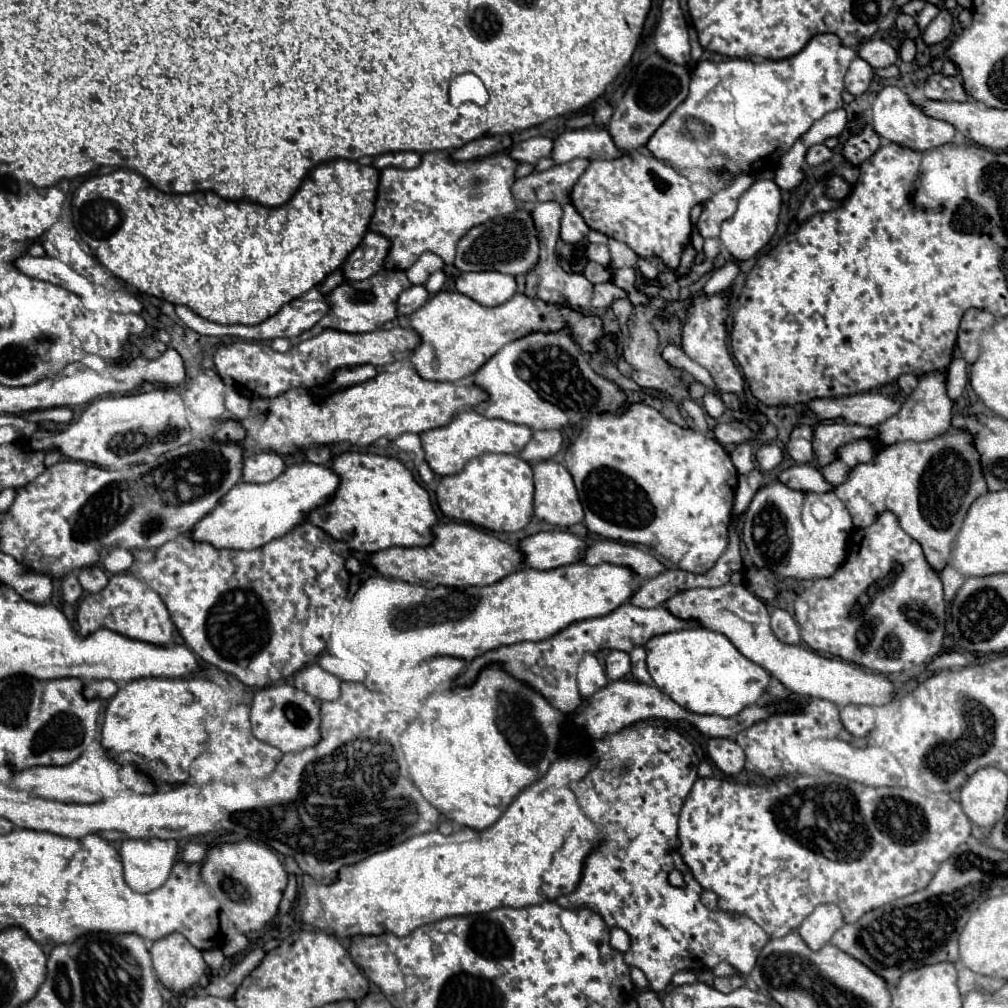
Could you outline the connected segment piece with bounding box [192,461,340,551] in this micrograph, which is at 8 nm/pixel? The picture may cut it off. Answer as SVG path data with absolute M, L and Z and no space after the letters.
M310 461L290 465L278 479L264 485L242 481L234 485L220 499L216 509L192 529L192 537L196 541L208 541L216 549L258 549L306 521L308 513L316 507L326 505L338 489L338 483L340 477L330 467Z

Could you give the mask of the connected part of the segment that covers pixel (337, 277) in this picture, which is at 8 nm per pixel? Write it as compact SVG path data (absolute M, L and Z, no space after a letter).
M338 269L330 274L326 280L321 284L321 291L326 296L332 289L336 288L340 283L344 282L344 274L342 269Z

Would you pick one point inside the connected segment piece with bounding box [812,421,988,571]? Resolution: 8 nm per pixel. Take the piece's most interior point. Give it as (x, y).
(930, 486)

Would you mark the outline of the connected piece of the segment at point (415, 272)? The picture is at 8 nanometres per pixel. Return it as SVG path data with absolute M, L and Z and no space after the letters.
M422 253L422 257L406 271L406 275L408 275L410 283L414 283L414 285L424 285L424 283L428 281L428 277L430 277L434 271L442 269L442 267L444 267L444 261L442 261L436 253Z

